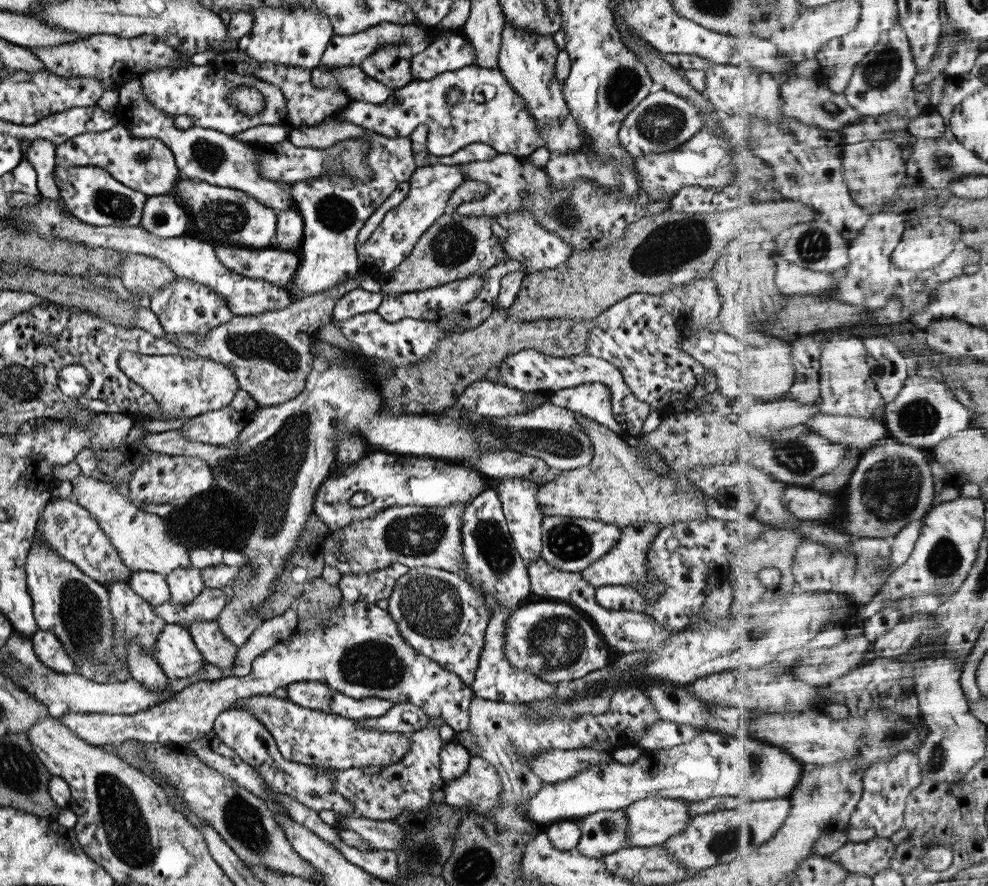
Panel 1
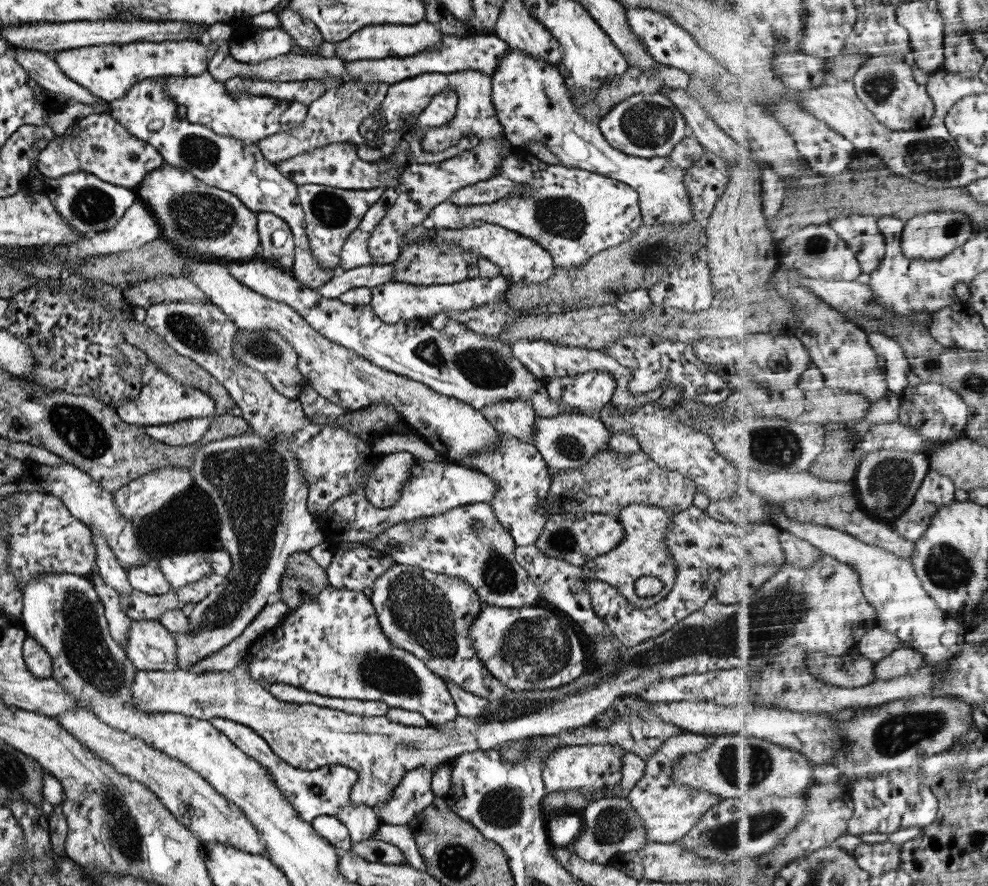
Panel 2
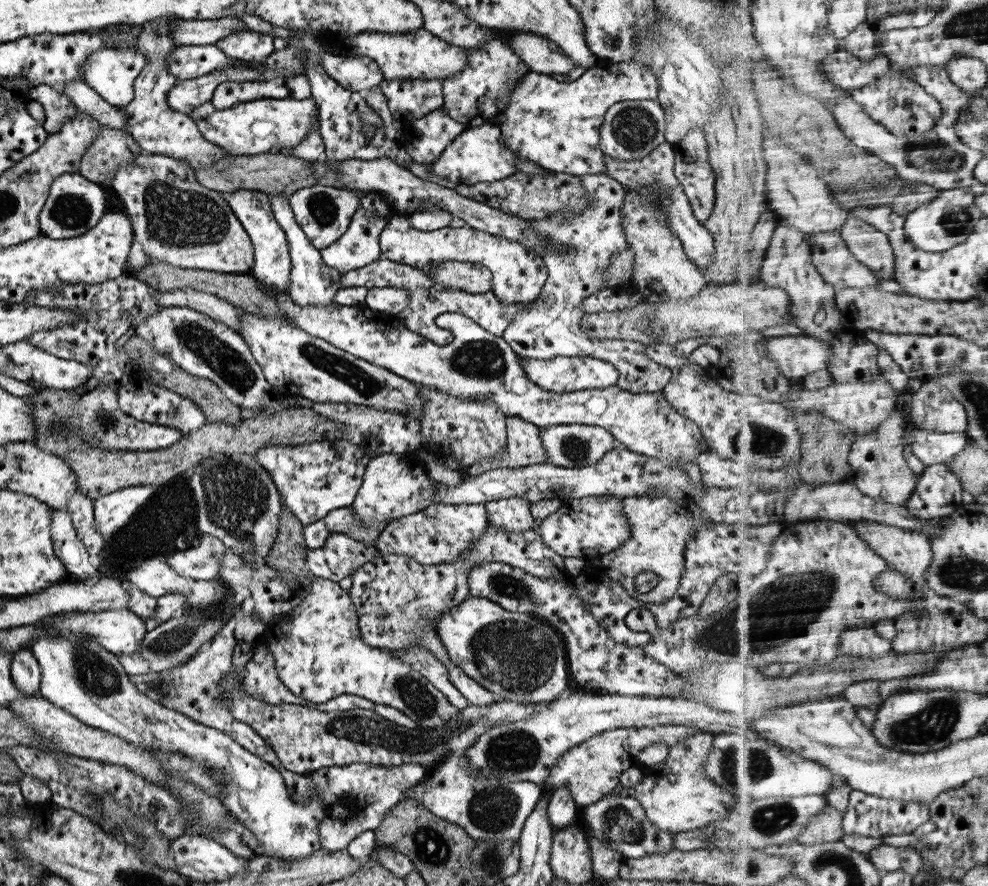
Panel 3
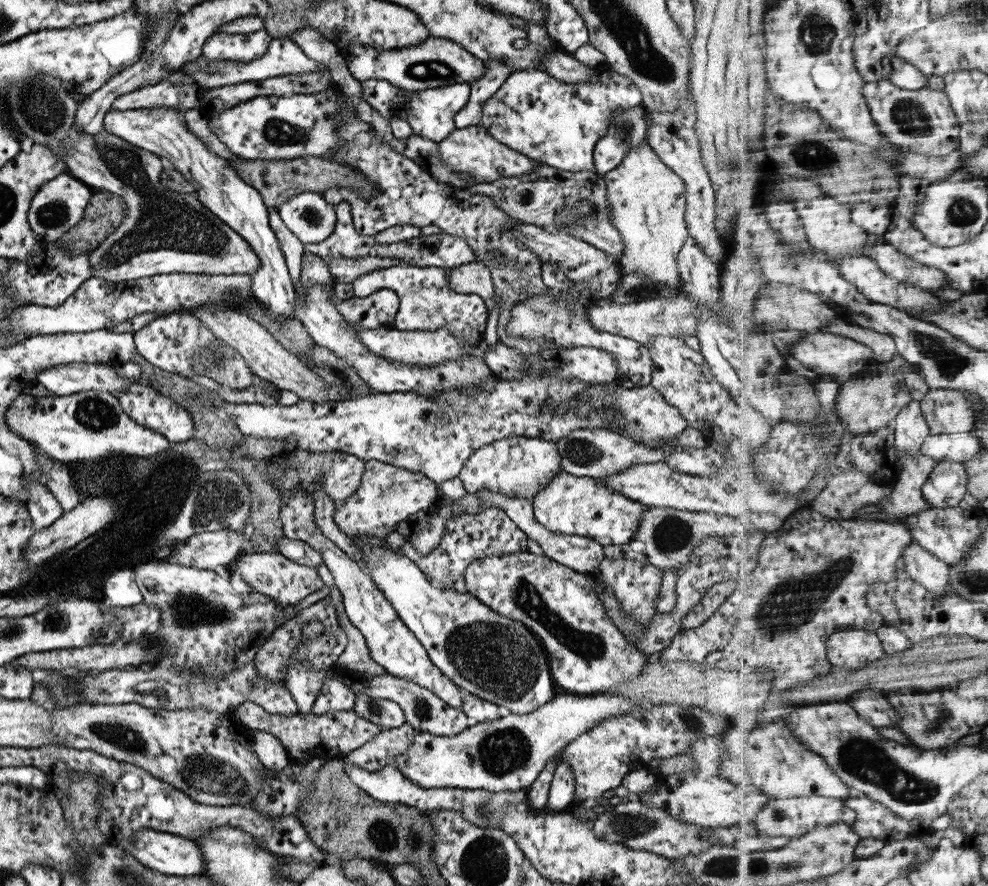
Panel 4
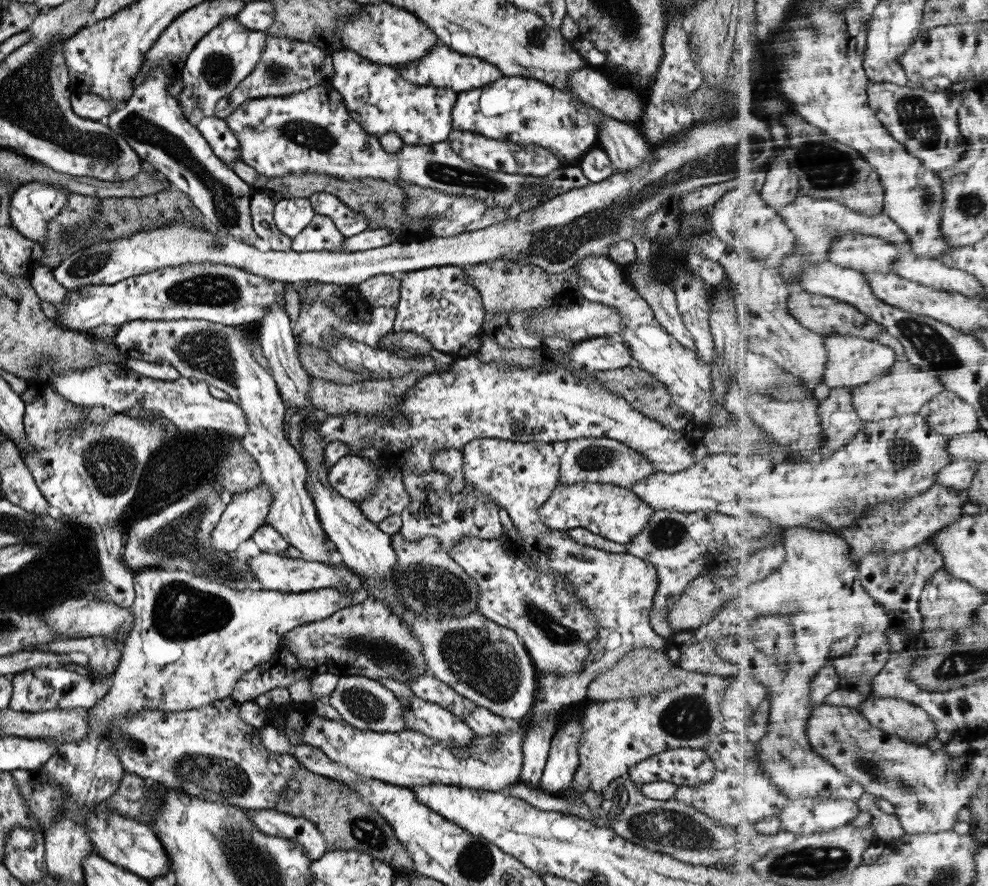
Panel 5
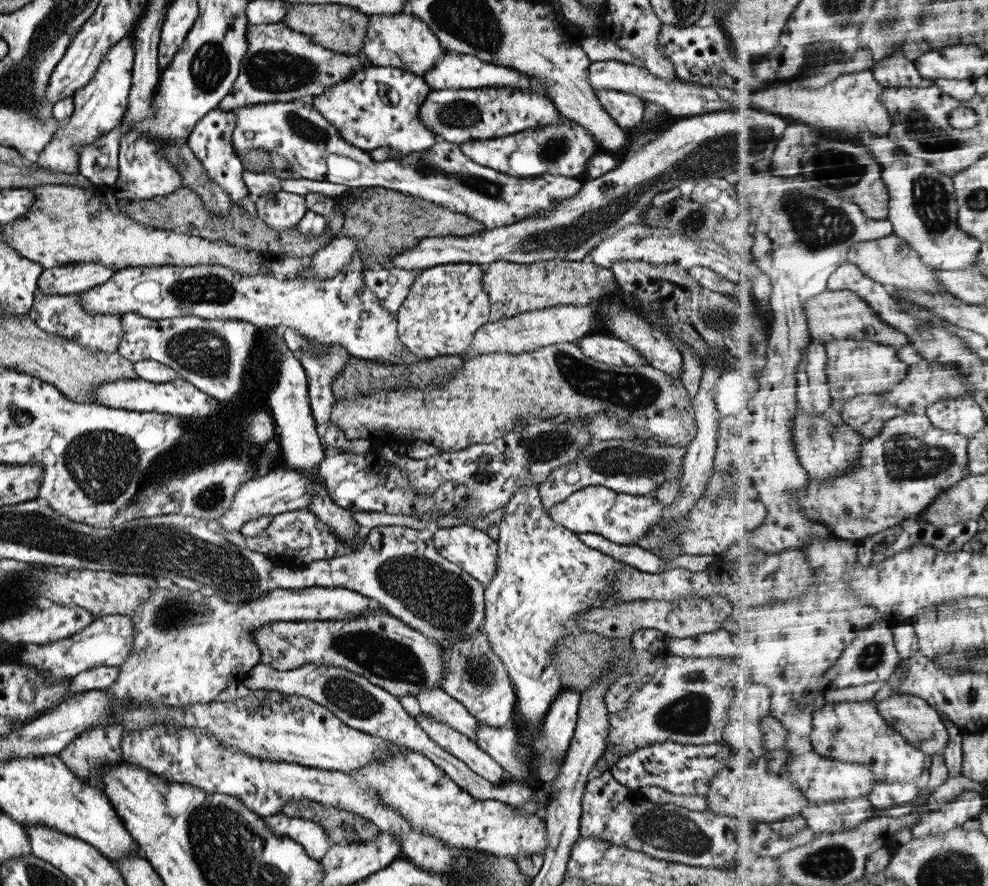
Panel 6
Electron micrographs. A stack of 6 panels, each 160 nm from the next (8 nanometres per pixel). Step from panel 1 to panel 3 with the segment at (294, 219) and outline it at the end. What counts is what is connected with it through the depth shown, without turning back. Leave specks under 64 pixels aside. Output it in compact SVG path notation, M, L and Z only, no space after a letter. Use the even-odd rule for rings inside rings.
M239 189L230 193L222 193L222 197L250 238L254 250L254 261L253 268L250 269L248 274L255 279L258 287L264 289L264 291L273 290L273 293L288 293L290 278L288 242L278 222L275 222L267 196L256 190Z

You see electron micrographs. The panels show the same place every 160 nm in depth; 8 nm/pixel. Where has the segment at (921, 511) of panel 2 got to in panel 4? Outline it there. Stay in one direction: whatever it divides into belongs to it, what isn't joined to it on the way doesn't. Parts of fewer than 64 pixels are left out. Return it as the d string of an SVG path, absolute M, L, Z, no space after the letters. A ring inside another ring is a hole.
M941 461L929 474L922 492L932 508L958 507L967 494L969 477L964 463Z

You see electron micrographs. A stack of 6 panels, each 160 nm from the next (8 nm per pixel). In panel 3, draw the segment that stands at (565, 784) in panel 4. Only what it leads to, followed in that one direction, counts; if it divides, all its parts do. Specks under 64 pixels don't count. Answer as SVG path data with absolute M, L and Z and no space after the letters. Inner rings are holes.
M564 788L555 789L546 806L546 818L552 829L574 825L580 817L580 807Z

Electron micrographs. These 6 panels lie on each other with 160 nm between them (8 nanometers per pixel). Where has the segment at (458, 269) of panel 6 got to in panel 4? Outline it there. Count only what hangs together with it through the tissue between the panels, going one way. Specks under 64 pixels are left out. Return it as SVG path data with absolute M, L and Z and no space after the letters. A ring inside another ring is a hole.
M400 264L361 275L351 282L351 287L353 295L359 298L364 297L367 291L390 289L398 297L398 310L391 324L396 330L435 332L445 327L455 339L475 343L485 332L490 312L478 295L453 292L447 284L447 270L447 268L419 268Z

